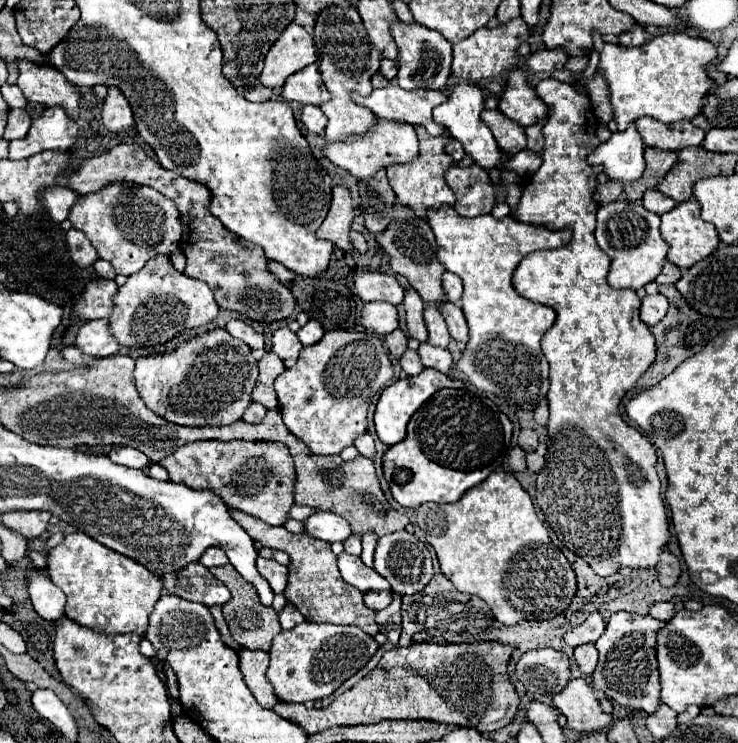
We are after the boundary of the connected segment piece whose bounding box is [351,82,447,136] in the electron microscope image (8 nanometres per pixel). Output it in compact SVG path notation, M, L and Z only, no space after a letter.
M391 82L387 88L375 88L369 96L351 92L351 98L379 118L421 124L431 136L443 132L443 126L431 118L431 110L447 100L439 90L403 90Z

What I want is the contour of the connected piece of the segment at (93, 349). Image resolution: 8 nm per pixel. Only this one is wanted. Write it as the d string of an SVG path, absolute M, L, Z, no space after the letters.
M95 319L81 326L76 336L75 346L84 354L93 354L99 358L115 354L121 344L111 336L107 319Z

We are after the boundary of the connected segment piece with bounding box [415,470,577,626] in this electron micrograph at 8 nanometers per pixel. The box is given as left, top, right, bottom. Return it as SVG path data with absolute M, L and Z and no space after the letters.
M491 472L491 476L487 476L487 480L483 480L481 484L477 484L475 488L471 488L471 492L465 492L463 498L459 498L457 502L453 504L435 504L435 502L425 502L421 504L417 510L417 526L423 530L427 542L435 548L437 552L437 558L439 558L439 564L441 564L441 572L453 582L453 586L459 590L459 592L467 592L467 594L473 594L473 596L479 596L481 600L487 602L487 606L491 608L491 612L495 614L497 620L501 620L503 624L511 626L511 624L517 624L521 620L547 620L547 618L553 618L557 614L561 614L571 598L575 596L575 588L577 588L577 582L575 582L575 572L569 564L569 560L563 556L563 552L551 542L549 538L549 532L547 528L543 526L543 522L537 518L537 512L533 508L533 500L531 496L521 488L521 484L517 482L517 478L511 474L511 472Z

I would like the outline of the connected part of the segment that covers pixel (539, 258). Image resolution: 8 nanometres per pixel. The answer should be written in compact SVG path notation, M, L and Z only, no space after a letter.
M553 78L541 80L535 90L543 102L551 106L549 120L543 126L543 164L526 180L521 200L511 216L519 222L537 224L551 230L573 230L569 244L557 250L537 250L527 254L513 272L513 286L523 298L551 306L557 312L553 328L541 340L541 350L550 366L550 388L547 394L550 415L547 424L549 436L545 440L545 466L537 474L535 500L563 546L581 556L599 576L609 576L625 566L655 568L659 554L669 540L667 510L661 500L661 482L655 472L657 454L649 438L645 438L639 430L627 426L619 414L621 398L629 388L635 386L639 376L643 376L643 372L655 360L655 338L649 326L639 318L641 300L635 290L613 290L607 284L611 262L593 236L595 212L599 208L599 204L593 200L593 194L597 188L597 174L603 168L589 166L585 162L587 154L599 146L599 140L595 136L597 118L593 114L591 102L571 84L563 84Z

